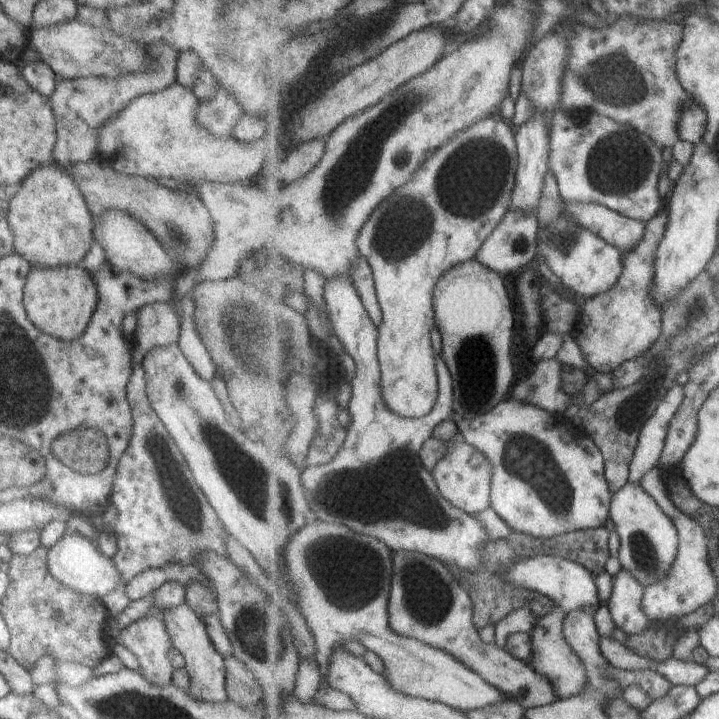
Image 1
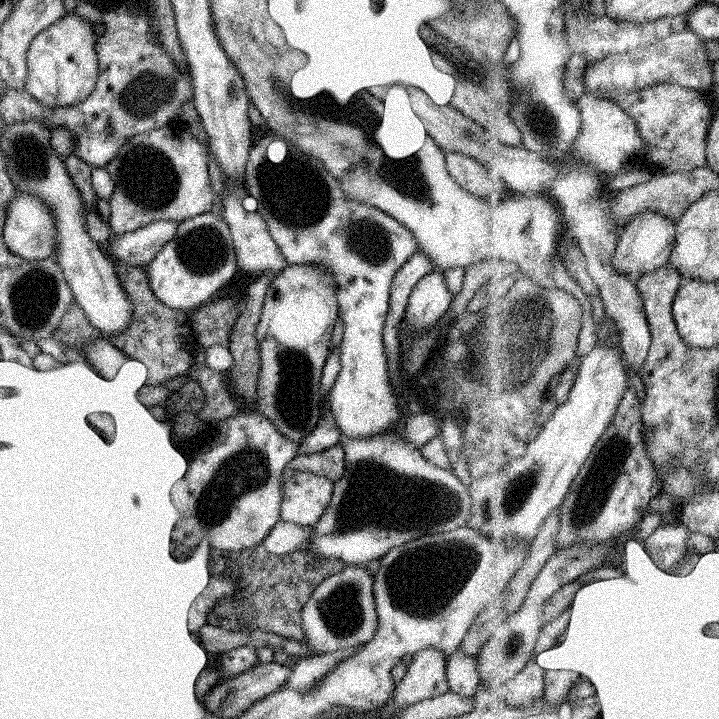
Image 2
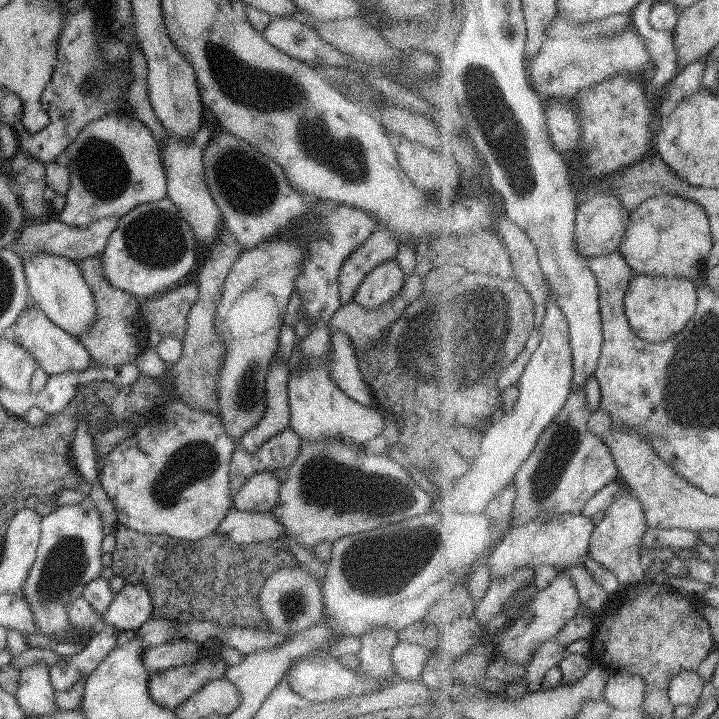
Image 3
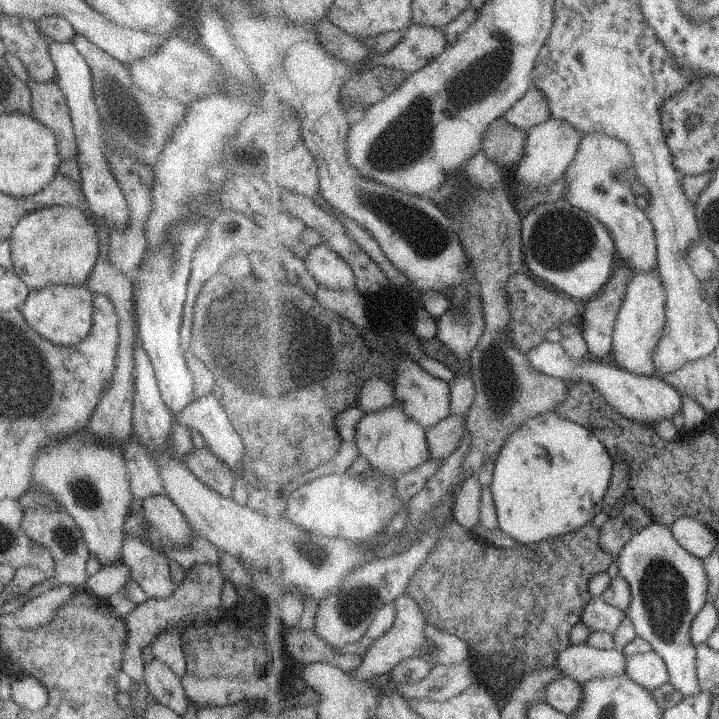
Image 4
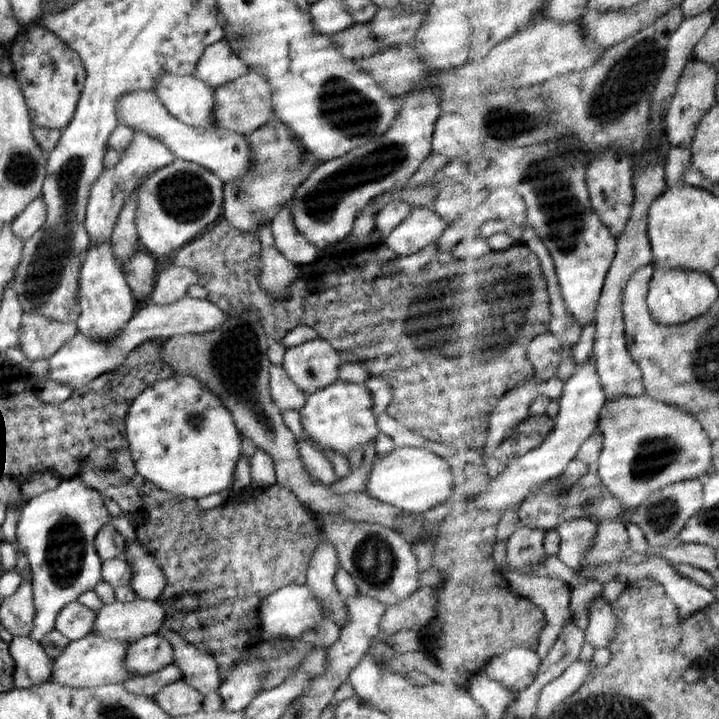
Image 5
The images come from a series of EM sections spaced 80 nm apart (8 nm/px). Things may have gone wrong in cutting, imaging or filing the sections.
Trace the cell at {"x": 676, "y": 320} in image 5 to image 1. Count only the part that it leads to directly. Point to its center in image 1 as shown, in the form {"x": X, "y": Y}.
{"x": 58, "y": 302}

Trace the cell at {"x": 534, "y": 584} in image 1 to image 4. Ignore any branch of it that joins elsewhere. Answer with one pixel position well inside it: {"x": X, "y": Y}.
{"x": 600, "y": 617}

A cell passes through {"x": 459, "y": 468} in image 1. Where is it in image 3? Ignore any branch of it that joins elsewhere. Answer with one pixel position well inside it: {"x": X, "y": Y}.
{"x": 261, "y": 492}

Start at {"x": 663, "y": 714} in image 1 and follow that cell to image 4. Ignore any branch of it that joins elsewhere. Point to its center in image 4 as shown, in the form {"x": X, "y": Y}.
{"x": 669, "y": 585}

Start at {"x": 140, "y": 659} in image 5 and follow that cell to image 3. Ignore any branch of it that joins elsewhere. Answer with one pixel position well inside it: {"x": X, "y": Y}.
{"x": 170, "y": 688}

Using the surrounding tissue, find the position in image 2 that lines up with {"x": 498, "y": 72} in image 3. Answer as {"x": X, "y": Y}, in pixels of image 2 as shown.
{"x": 545, "y": 81}

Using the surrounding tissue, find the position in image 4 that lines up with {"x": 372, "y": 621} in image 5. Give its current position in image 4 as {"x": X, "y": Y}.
{"x": 353, "y": 658}

